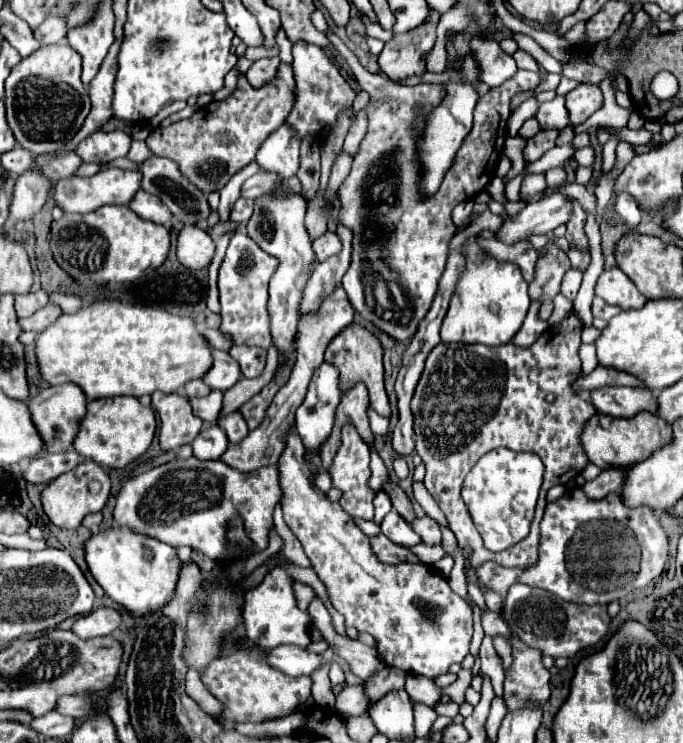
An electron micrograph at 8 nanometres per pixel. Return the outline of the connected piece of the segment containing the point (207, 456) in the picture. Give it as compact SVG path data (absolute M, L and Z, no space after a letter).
M216 424L204 428L192 442L194 456L200 460L218 460L226 448L228 448L228 438Z

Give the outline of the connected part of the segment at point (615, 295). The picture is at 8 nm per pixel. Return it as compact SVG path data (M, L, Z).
M620 268L602 272L596 282L594 294L602 298L606 304L620 306L622 310L642 308L646 304L646 298L636 290L632 280Z

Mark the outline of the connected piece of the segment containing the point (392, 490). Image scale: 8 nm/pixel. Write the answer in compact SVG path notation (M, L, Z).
M388 484L386 488L384 488L386 492L388 492L388 496L390 496L390 500L392 500L392 506L394 506L394 510L408 522L408 524L412 524L412 520L414 520L414 512L412 512L412 502L408 500L408 496L404 494L404 490L400 490L396 484Z

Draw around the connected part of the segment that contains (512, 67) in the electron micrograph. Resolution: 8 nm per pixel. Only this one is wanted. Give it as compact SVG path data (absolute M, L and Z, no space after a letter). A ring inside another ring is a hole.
M474 38L472 50L474 50L474 56L482 70L480 82L488 84L490 88L504 84L506 80L510 80L510 76L514 76L514 72L518 72L516 60L512 56L504 54L496 40Z

